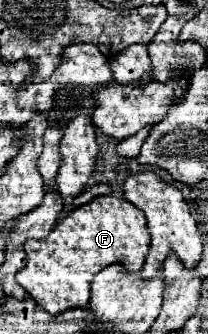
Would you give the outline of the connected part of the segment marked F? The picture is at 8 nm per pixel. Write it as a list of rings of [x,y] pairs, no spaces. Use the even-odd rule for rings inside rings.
[[[118,195],[96,197],[60,219],[46,241],[26,241],[24,251],[28,255],[28,263],[22,271],[18,271],[16,281],[44,311],[60,315],[68,309],[88,305],[90,283],[104,267],[120,263],[128,271],[140,273],[148,245],[150,233],[140,209],[134,209],[130,201]]]

